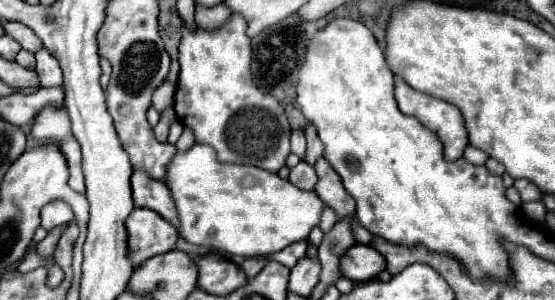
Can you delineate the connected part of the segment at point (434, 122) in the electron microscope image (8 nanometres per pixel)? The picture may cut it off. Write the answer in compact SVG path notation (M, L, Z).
M396 76L396 88L394 88L394 98L398 102L398 108L402 114L406 116L414 116L420 120L420 124L428 130L432 130L440 142L444 144L444 160L458 160L462 158L466 146L468 146L468 134L466 134L466 128L464 128L464 120L462 120L462 114L456 106L440 100L440 98L434 98L434 96L428 96L428 94L422 94L418 90L412 90L400 76Z

